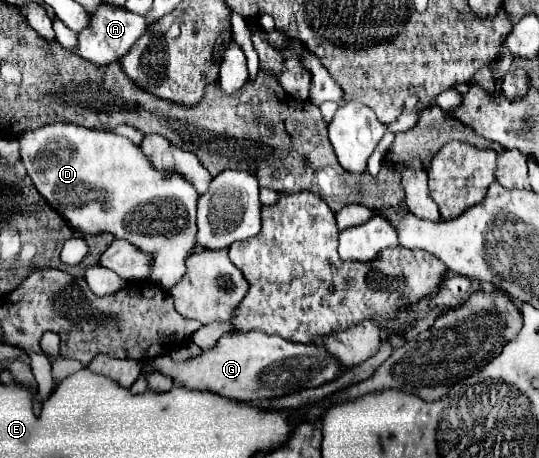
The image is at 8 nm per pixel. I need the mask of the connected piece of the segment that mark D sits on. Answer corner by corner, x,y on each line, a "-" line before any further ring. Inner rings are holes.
54,122
40,126
36,130
24,130
18,136
20,158
28,170
38,192
66,218
66,222
88,234
112,232
116,238
124,238
142,252
146,252
150,260
148,280
162,290
174,288
186,274
186,260
194,254
196,248
196,190
182,180
178,174
162,174
156,172
142,150
118,136
114,132
102,132
94,128
82,128
80,124
70,122

